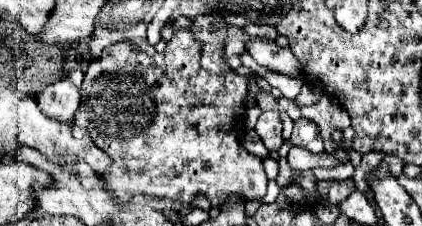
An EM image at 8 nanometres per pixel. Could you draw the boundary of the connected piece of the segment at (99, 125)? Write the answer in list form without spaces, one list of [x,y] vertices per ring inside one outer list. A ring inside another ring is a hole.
[[[181,29],[174,33],[171,43],[167,43],[167,47],[163,53],[155,54],[153,57],[140,51],[129,42],[119,42],[117,45],[111,45],[107,49],[103,49],[101,57],[89,63],[89,69],[85,73],[85,81],[81,85],[81,105],[75,113],[75,121],[79,125],[87,125],[87,131],[93,139],[93,143],[103,149],[111,159],[113,159],[113,167],[107,169],[107,173],[103,173],[101,181],[107,185],[107,193],[111,193],[111,197],[115,197],[119,201],[119,205],[125,205],[131,201],[133,195],[153,195],[159,199],[177,199],[183,203],[193,203],[199,195],[205,195],[211,203],[211,207],[221,207],[223,203],[227,203],[227,197],[231,195],[243,195],[247,199],[261,199],[267,191],[267,175],[263,171],[263,163],[257,155],[251,155],[249,151],[245,151],[237,139],[237,133],[243,129],[243,117],[245,117],[245,93],[247,89],[243,89],[243,77],[237,71],[225,71],[225,73],[207,73],[201,65],[199,65],[199,43],[195,41],[193,33],[188,29]],[[178,38],[185,40],[183,45],[173,43]]]

